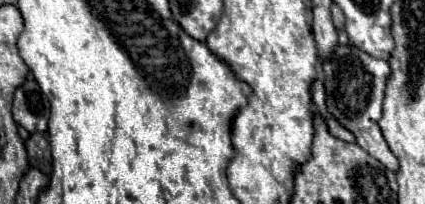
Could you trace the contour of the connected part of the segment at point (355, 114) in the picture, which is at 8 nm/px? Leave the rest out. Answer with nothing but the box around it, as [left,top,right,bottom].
[321,45,399,171]

